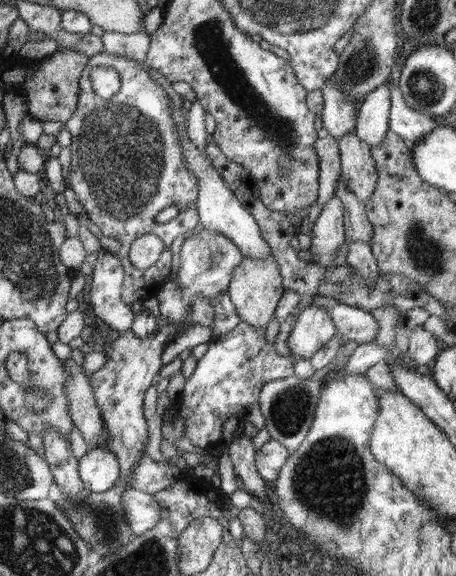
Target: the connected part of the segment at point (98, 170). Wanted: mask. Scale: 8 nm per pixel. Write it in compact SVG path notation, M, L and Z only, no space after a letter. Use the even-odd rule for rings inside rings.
M103 51L89 61L90 69L98 66L115 69L120 75L121 85L113 97L103 99L95 93L89 79L81 80L80 107L76 109L71 119L64 122L64 127L72 135L72 142L69 144L72 151L69 185L103 235L113 237L121 243L119 250L113 254L124 267L122 300L131 306L135 301L155 297L164 284L170 281L172 275L170 245L175 241L175 237L185 235L185 231L191 232L200 221L200 215L197 215L199 182L192 174L192 170L188 169L187 158L183 155L182 147L179 147L179 129L176 128L172 109L169 109L169 99L165 89L161 89L149 77L149 73L141 68L139 62L131 61L129 58ZM173 206L178 208L178 216L170 222L161 222L158 219L159 214L165 208ZM146 233L160 237L166 245L166 250L151 267L140 270L130 262L128 253L133 241Z

